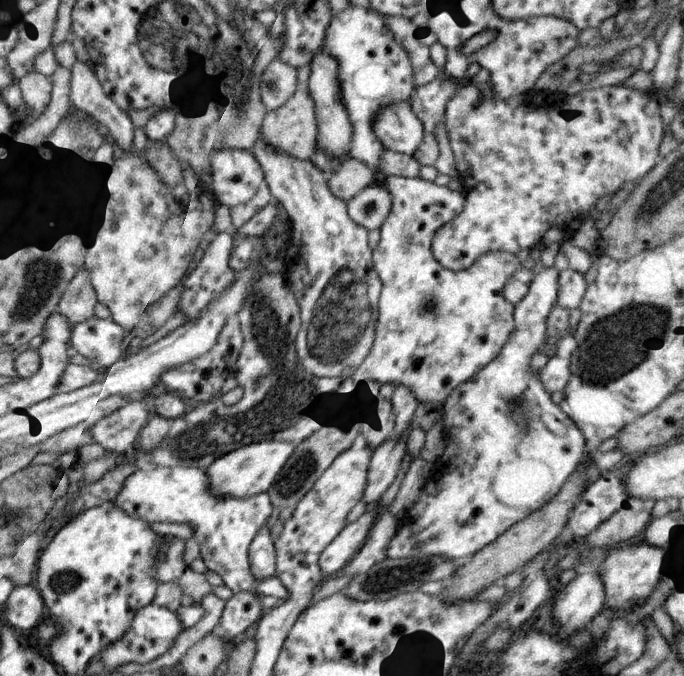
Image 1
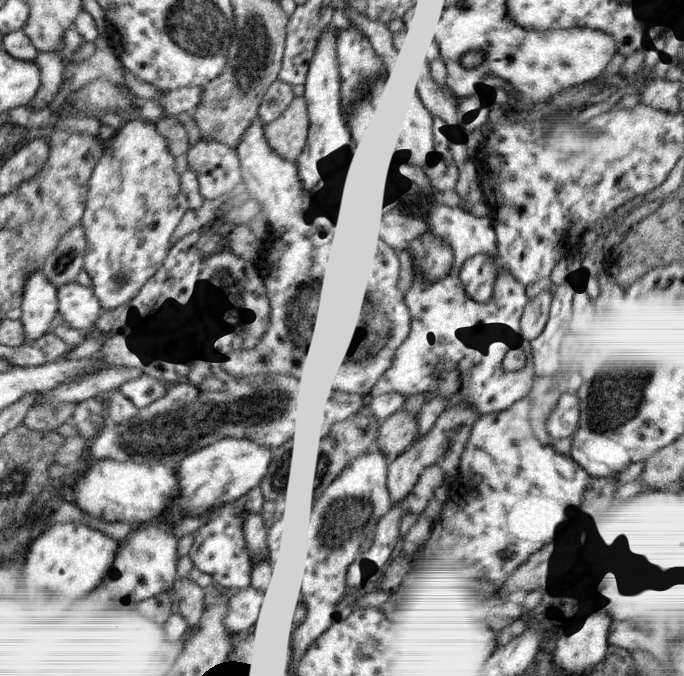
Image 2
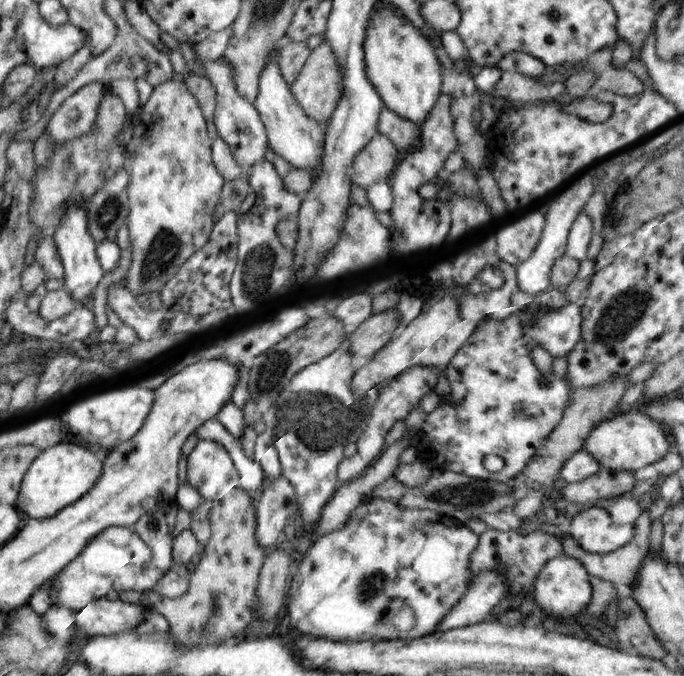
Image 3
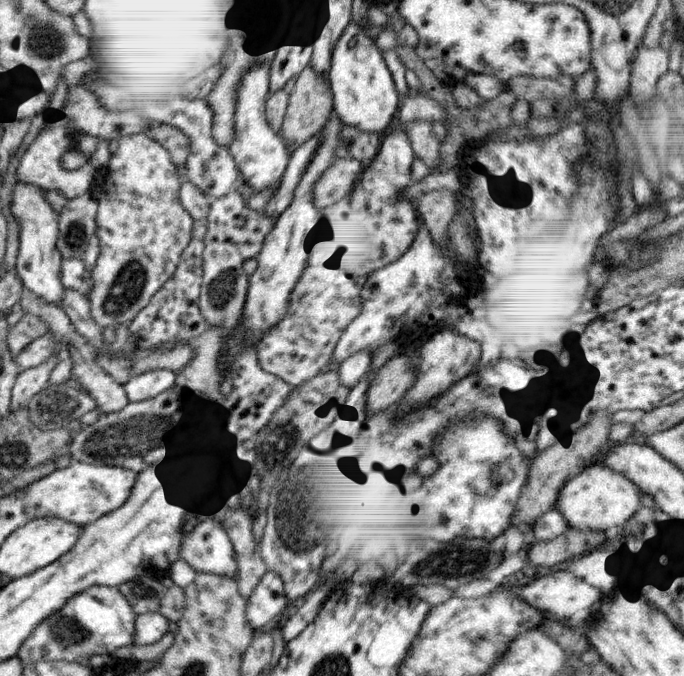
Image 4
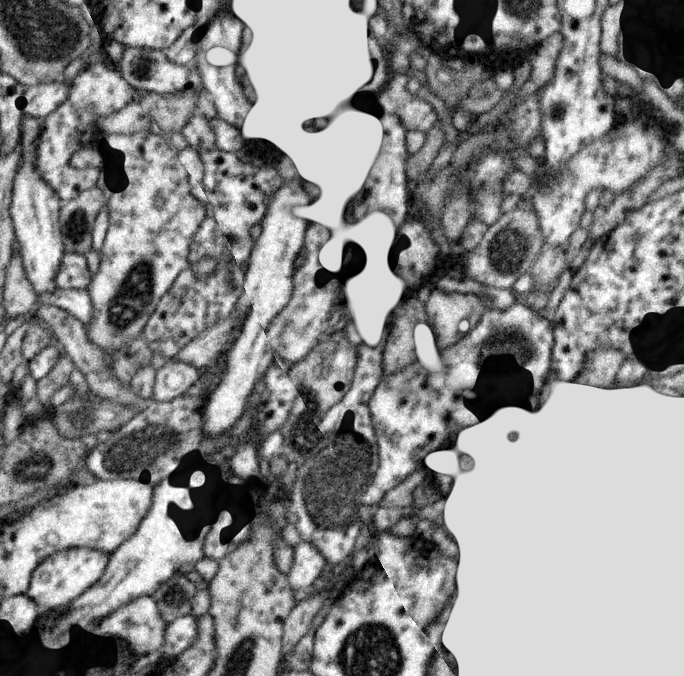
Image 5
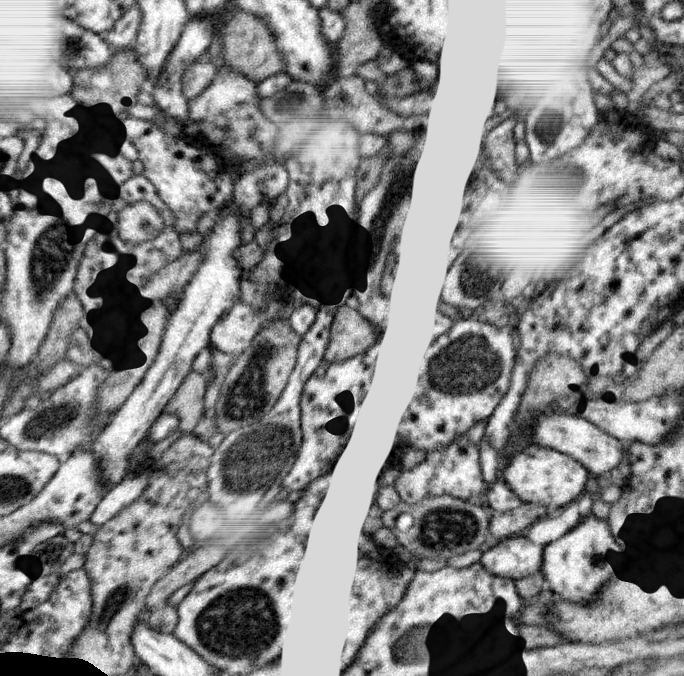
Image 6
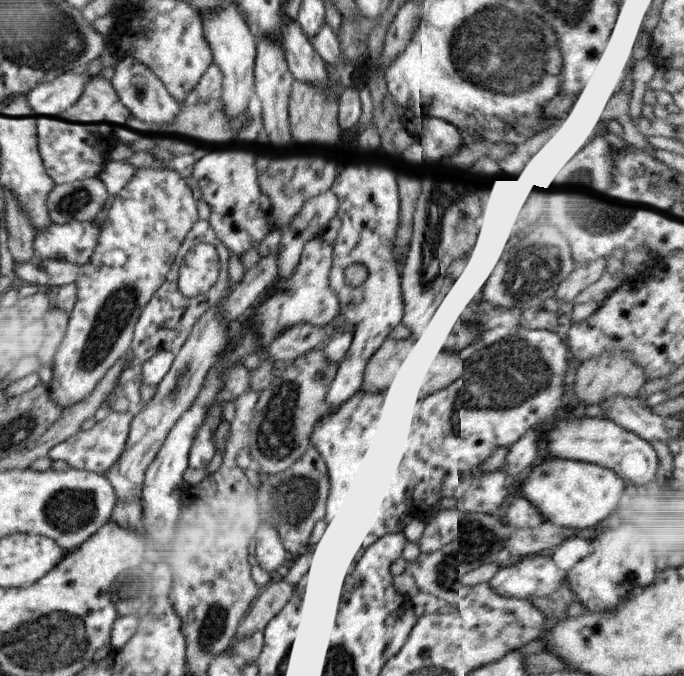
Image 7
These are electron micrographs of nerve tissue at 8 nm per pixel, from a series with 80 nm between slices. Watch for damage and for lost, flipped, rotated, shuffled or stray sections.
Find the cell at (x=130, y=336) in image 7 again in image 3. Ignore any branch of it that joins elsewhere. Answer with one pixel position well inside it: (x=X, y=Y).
(x=173, y=186)

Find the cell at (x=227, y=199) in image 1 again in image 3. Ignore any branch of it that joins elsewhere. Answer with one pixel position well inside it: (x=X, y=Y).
(x=238, y=123)

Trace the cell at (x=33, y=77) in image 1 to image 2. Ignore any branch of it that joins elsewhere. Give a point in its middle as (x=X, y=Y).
(x=51, y=65)

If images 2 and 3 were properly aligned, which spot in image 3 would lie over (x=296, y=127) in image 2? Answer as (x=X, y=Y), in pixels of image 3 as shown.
(x=319, y=84)

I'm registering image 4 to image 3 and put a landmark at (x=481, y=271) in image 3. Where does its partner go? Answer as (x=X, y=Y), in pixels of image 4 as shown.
(x=476, y=333)

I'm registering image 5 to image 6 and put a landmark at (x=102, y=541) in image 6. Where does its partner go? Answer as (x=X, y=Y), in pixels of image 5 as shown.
(x=218, y=580)

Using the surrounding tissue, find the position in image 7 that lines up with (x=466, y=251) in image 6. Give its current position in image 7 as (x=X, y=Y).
(x=511, y=250)

